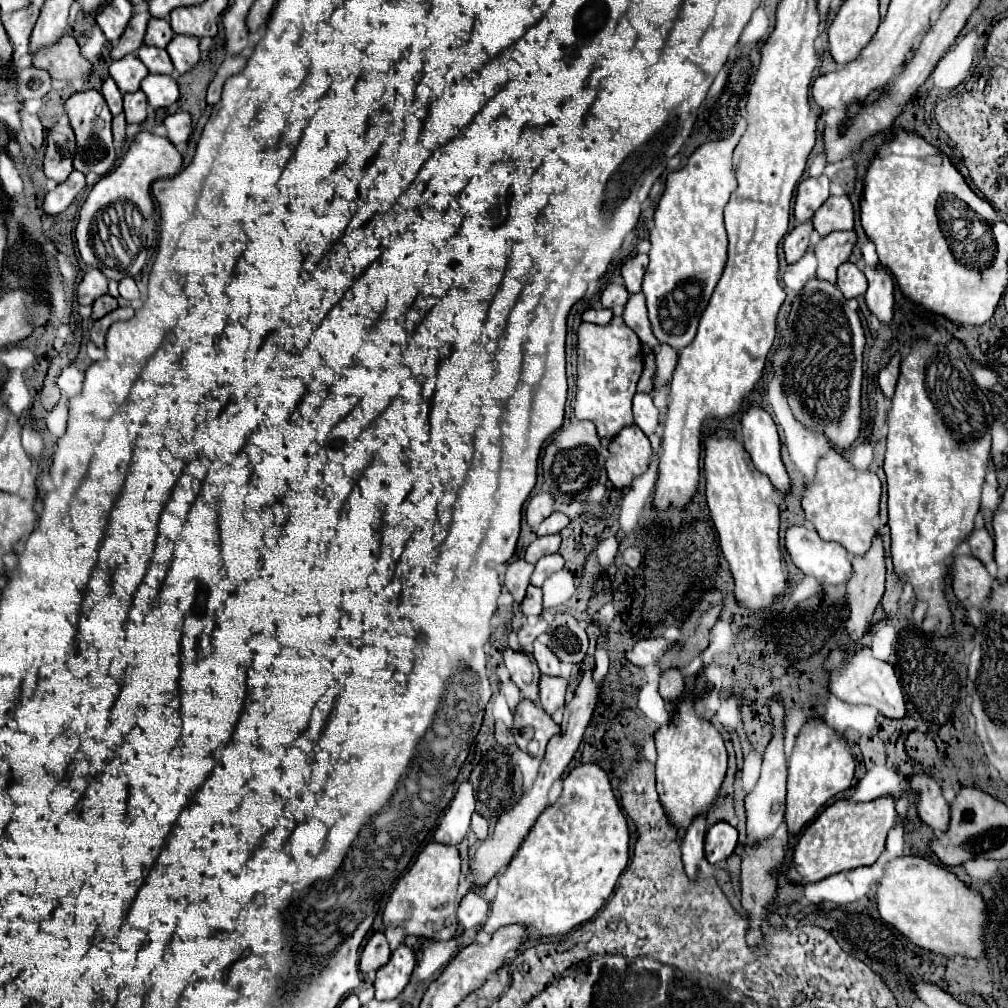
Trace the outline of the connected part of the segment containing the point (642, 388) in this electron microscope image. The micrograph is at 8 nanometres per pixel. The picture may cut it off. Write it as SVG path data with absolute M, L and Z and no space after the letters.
M648 355L646 363L644 363L642 377L638 381L638 391L640 393L650 393L652 391L652 377L654 377L654 355Z

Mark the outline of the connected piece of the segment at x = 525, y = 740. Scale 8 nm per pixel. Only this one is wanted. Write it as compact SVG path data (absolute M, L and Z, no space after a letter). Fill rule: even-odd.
M522 699L514 715L512 733L516 737L516 745L524 753L542 759L548 739L560 733L560 725L554 723L552 717L544 713L544 709L538 703Z

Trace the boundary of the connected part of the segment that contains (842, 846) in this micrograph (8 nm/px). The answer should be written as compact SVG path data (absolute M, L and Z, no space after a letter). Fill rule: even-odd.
M880 797L866 803L854 803L850 799L838 799L834 805L826 807L816 821L812 821L806 831L798 837L794 847L794 867L788 877L794 883L816 883L824 877L840 873L844 869L856 869L862 865L872 865L886 849L886 837L892 827L898 825L898 811L894 797Z

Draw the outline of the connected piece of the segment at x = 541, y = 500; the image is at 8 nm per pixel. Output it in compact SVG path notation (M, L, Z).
M538 493L530 499L528 507L526 507L526 521L530 527L538 527L548 515L552 515L556 511L556 501L550 493Z

